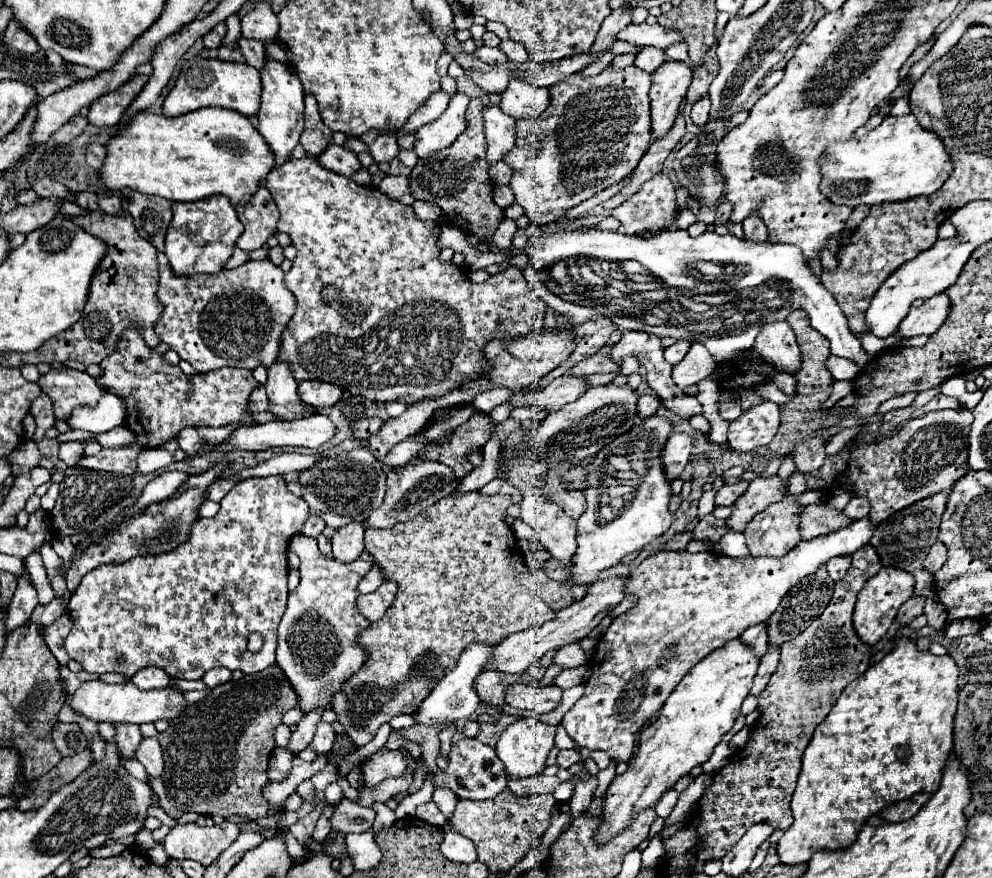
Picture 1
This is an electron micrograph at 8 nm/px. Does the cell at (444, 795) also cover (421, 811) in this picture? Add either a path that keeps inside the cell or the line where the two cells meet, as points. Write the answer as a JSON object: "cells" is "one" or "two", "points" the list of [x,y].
{"cells":"two","points":[[432,801],[434,802],[434,804],[438,805],[440,812],[443,812],[448,818]]}

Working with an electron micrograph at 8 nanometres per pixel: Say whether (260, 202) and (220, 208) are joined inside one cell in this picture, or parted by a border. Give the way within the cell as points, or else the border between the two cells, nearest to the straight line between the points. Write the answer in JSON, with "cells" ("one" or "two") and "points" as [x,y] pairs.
{"cells":"two","points":[[235,207],[239,221],[242,222],[242,224],[244,225],[243,234],[240,236],[240,238],[238,238],[238,241],[236,242],[236,247]]}

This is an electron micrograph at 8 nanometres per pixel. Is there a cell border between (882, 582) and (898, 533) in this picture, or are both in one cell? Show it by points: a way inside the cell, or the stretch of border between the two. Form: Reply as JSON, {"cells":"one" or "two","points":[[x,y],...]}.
{"cells":"two","points":[[883,567],[891,566],[892,568],[905,570],[906,572],[909,572],[915,578],[915,590],[913,595]]}

